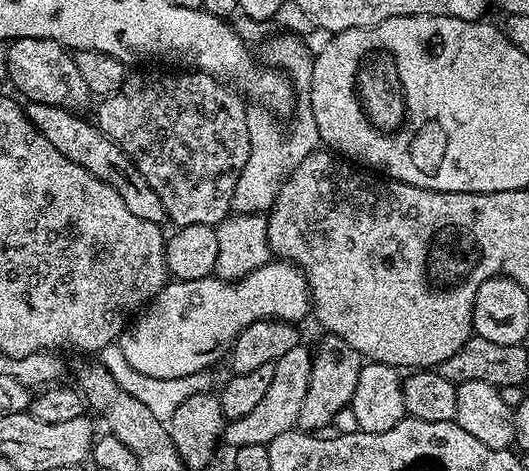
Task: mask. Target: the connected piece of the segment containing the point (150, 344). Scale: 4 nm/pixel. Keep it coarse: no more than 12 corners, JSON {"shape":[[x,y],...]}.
{"shape":[[295,263],[170,281],[122,332],[136,373],[183,379],[252,321],[311,307]]}

